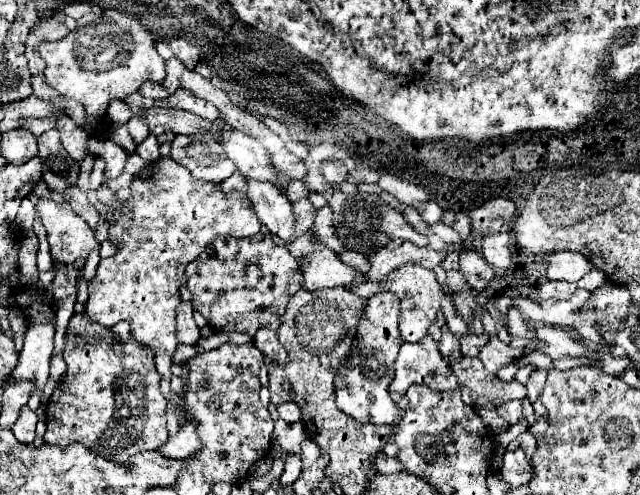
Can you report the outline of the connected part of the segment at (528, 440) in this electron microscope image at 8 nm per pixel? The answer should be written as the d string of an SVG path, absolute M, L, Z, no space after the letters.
M530 432L520 434L515 440L509 443L506 450L512 451L517 448L522 448L524 454L528 454L528 458L532 458L532 454L536 452L536 438L534 438L534 434L530 434Z

